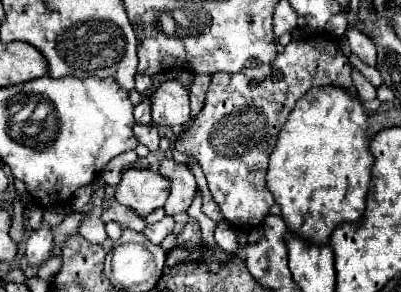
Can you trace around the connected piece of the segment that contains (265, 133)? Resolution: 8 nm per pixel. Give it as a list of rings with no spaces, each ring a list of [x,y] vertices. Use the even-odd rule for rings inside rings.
[[[328,34],[292,40],[270,66],[260,64],[236,74],[212,74],[204,108],[174,146],[198,160],[214,202],[232,226],[256,228],[264,222],[274,204],[274,196],[266,186],[266,168],[270,152],[278,140],[278,132],[284,128],[294,104],[312,86],[324,84],[338,84],[356,92],[350,80],[350,62]],[[272,66],[280,66],[284,74],[280,82],[270,80]]]

